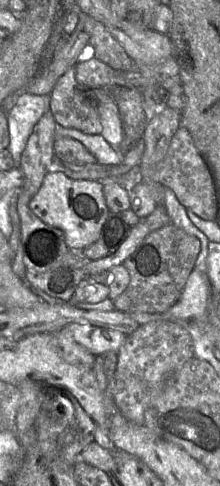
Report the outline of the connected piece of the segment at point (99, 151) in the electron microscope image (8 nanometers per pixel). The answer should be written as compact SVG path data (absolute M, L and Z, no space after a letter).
M55 123L54 135L78 140L95 157L97 163L116 165L123 159L124 152L113 148L101 134L87 134L78 129L63 127Z

